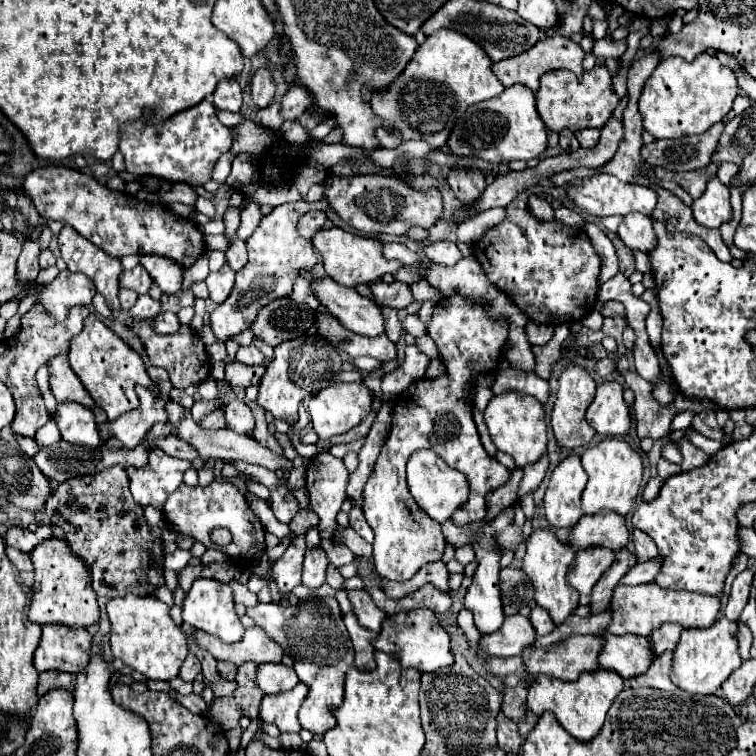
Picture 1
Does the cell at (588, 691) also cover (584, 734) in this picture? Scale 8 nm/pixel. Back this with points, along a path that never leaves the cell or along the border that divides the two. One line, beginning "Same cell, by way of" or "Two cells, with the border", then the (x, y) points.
Same cell, by way of (587, 731)

